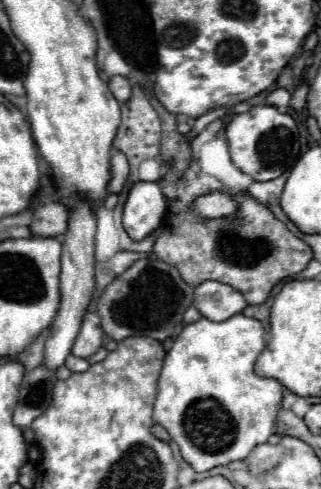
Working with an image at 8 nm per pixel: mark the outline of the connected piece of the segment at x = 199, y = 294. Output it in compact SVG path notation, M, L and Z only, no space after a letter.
M208 280L194 288L194 308L208 320L228 320L230 316L240 314L246 306L244 296L234 288L228 288L228 284Z

